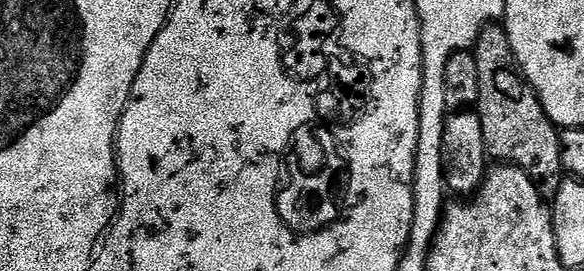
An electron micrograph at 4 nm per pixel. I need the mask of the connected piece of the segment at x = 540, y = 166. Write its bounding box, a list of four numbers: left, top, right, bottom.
[474,24,566,200]

